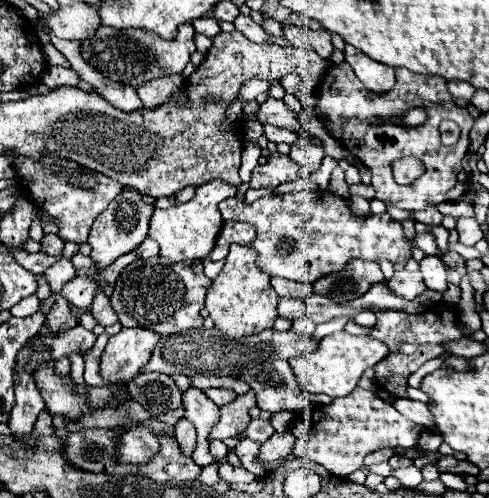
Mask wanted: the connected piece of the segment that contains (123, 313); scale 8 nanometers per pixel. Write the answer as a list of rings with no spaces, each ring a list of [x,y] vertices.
[[[163,256],[149,260],[135,260],[129,264],[115,282],[111,294],[111,306],[119,316],[119,322],[127,328],[147,328],[161,336],[179,334],[191,328],[201,328],[203,318],[199,310],[205,304],[205,294],[211,286],[211,280],[203,274],[201,260],[187,260],[173,264]]]

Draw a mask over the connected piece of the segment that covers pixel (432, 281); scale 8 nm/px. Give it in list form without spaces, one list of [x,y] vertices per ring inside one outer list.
[[[425,256],[421,260],[421,272],[425,276],[425,284],[433,292],[445,292],[449,282],[447,282],[447,272],[445,264],[441,262],[439,256]]]

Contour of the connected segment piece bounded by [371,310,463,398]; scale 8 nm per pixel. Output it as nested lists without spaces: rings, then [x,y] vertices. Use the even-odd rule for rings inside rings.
[[[381,310],[377,312],[377,324],[371,330],[371,336],[387,344],[389,356],[383,358],[379,364],[375,364],[375,378],[381,390],[389,392],[395,398],[409,398],[407,396],[407,378],[411,372],[415,372],[421,364],[425,364],[431,358],[437,358],[445,352],[443,344],[457,340],[463,336],[457,314],[453,310],[443,312],[421,312],[421,314],[407,314],[407,312],[395,312],[395,310]]]

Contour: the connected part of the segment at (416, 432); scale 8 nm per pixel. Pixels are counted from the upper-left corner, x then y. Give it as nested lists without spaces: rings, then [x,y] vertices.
[[[355,388],[351,396],[343,400],[333,400],[327,406],[325,416],[317,416],[311,428],[311,422],[297,422],[291,426],[295,434],[293,454],[305,458],[313,464],[323,466],[337,478],[347,478],[351,472],[363,468],[363,458],[379,448],[413,448],[423,432],[423,426],[401,416],[389,402],[381,400],[371,390]]]

